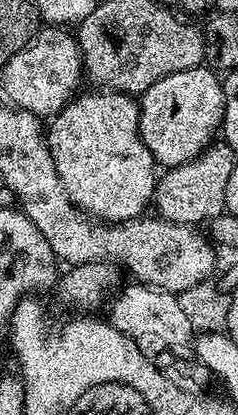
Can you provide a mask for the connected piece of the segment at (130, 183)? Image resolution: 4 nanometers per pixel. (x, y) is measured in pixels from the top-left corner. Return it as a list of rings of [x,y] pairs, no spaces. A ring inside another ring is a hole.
[[[112,89],[94,92],[94,95],[78,94],[52,116],[53,124],[47,127],[49,152],[71,201],[79,210],[97,221],[125,223],[144,216],[145,206],[153,203],[159,167],[141,140],[138,100]]]

